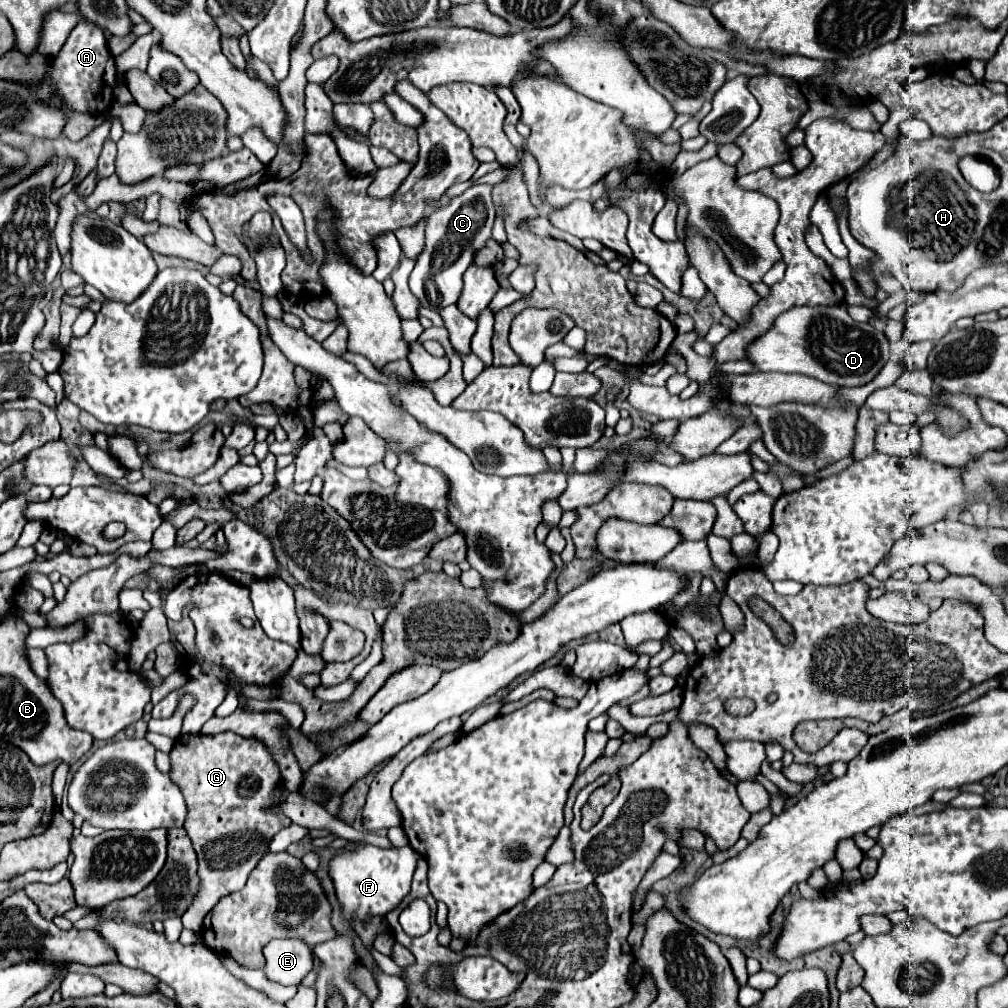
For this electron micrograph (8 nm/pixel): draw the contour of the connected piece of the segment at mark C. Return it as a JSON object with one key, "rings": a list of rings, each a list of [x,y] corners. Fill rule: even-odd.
{"rings":[[[474,185],[466,189],[460,197],[454,197],[448,207],[432,211],[426,227],[426,247],[418,255],[416,267],[410,273],[408,283],[412,293],[426,293],[428,287],[440,285],[442,281],[442,297],[418,297],[422,307],[440,311],[458,299],[462,287],[462,273],[472,263],[474,251],[484,247],[484,243],[490,239],[492,225],[494,225],[492,185]]]}

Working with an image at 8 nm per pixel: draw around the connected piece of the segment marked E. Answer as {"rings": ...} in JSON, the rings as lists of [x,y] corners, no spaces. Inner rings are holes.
{"rings":[[[274,939],[264,947],[264,975],[280,985],[298,985],[312,969],[312,949],[300,939]]]}

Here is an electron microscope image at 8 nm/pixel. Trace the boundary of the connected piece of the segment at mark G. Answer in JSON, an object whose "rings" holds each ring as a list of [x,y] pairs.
{"rings":[[[224,731],[218,735],[180,735],[170,751],[170,763],[170,779],[180,787],[186,801],[188,815],[184,829],[188,831],[188,837],[198,851],[198,871],[202,881],[200,891],[196,893],[196,901],[182,915],[182,923],[186,929],[200,931],[208,911],[220,901],[220,897],[244,887],[254,865],[266,855],[274,835],[280,829],[288,827],[292,821],[282,811],[272,811],[276,807],[272,795],[278,787],[284,785],[284,779],[280,775],[280,765],[272,759],[272,751],[268,751],[268,747],[264,747],[264,743],[260,743],[258,739],[242,737],[232,731]]]}

